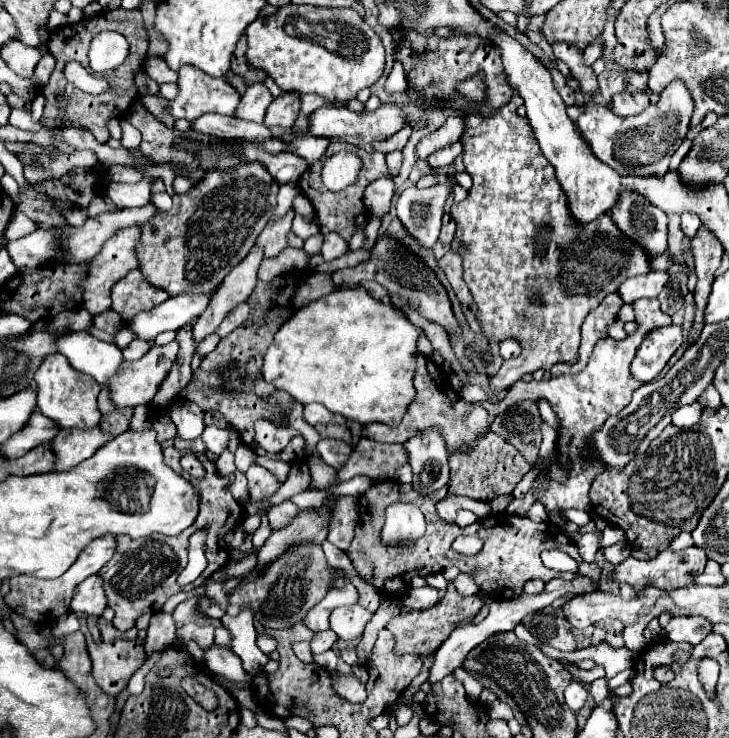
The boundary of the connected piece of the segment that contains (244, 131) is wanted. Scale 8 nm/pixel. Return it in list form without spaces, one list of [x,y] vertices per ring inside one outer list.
[[[200,115],[196,123],[192,123],[192,129],[198,133],[206,133],[212,137],[220,139],[244,139],[244,141],[254,141],[260,143],[264,139],[270,139],[270,131],[264,125],[252,123],[252,121],[242,121],[236,117],[226,117],[226,115]]]

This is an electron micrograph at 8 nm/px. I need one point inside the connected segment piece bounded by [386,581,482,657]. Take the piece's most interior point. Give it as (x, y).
(422, 632)

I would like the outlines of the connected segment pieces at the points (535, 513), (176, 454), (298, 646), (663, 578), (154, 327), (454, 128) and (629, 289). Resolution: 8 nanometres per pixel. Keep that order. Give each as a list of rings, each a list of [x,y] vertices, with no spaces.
[[[536,501],[536,503],[528,509],[526,517],[532,519],[532,521],[538,521],[538,523],[540,523],[540,521],[546,521],[546,507],[544,507],[544,503]]]
[[[168,447],[168,449],[164,449],[164,463],[168,465],[168,467],[172,467],[178,475],[186,475],[184,471],[182,471],[182,467],[180,467],[180,451],[176,451],[174,447]]]
[[[302,641],[302,643],[294,643],[294,653],[302,663],[314,663],[314,655],[310,651],[310,643]]]
[[[688,547],[684,551],[662,551],[658,557],[650,561],[638,561],[634,557],[628,557],[622,561],[616,571],[612,573],[612,583],[618,587],[622,583],[628,583],[634,591],[644,591],[644,587],[660,587],[664,591],[674,591],[676,587],[688,587],[694,583],[694,579],[704,571],[706,567],[706,553],[700,547]]]
[[[214,287],[208,295],[176,295],[170,297],[168,301],[160,303],[158,307],[138,313],[132,323],[130,329],[140,335],[140,339],[148,341],[148,339],[156,339],[158,333],[162,331],[176,331],[180,327],[184,327],[186,323],[194,321],[196,317],[200,317],[204,313],[204,307],[208,307],[208,303],[212,301],[212,295],[216,295],[218,287]]]
[[[448,119],[440,129],[436,129],[434,133],[420,139],[420,143],[416,145],[418,159],[426,159],[430,153],[434,153],[450,143],[456,143],[460,139],[462,131],[464,131],[462,119]]]
[[[650,271],[646,275],[630,277],[618,287],[618,293],[624,303],[634,303],[642,297],[658,297],[662,287],[668,283],[668,277],[668,271]]]

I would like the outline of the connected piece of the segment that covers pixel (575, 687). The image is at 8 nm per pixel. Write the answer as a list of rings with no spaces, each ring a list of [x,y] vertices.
[[[572,681],[568,687],[566,687],[566,705],[572,709],[572,713],[578,713],[584,703],[588,699],[588,691],[584,689],[582,683],[578,681]]]

